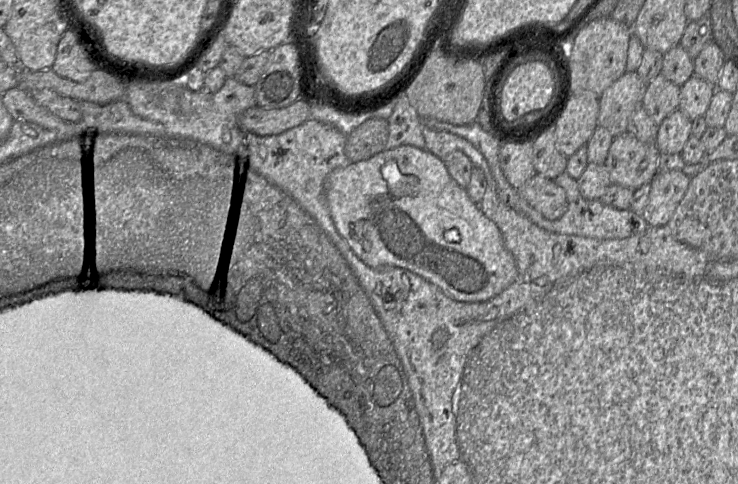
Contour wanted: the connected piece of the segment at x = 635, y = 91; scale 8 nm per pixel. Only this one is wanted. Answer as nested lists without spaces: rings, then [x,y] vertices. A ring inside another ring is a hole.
[[[626,71],[600,95],[598,125],[606,128],[614,137],[627,132],[629,118],[637,107],[642,106],[646,89],[647,83],[636,71]]]

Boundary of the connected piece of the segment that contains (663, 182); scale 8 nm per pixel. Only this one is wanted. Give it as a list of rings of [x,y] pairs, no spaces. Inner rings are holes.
[[[682,170],[658,171],[641,216],[652,227],[665,226],[683,199],[691,178]]]

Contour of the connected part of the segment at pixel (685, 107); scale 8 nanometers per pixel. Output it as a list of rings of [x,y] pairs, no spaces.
[[[693,75],[680,87],[679,109],[691,120],[705,116],[716,85]]]

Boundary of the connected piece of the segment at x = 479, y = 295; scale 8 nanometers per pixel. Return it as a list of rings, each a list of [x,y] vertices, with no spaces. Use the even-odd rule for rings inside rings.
[[[399,145],[371,158],[348,162],[326,179],[325,192],[335,227],[368,266],[395,266],[418,274],[456,301],[487,301],[510,286],[518,270],[498,226],[487,218],[449,174],[444,162],[426,148]]]

